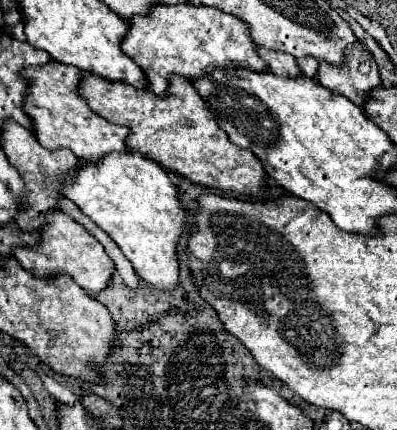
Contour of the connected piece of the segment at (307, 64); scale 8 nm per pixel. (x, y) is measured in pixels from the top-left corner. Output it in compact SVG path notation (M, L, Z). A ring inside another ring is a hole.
M305 57L303 61L297 61L299 63L299 69L309 77L309 79L315 79L317 77L317 67L319 67L319 61L315 61L313 57Z

